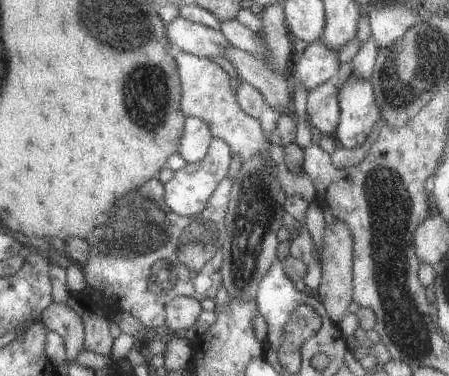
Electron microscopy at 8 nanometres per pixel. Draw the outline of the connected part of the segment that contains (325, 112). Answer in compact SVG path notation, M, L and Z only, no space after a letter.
M347 61L340 66L333 76L325 82L311 87L305 102L305 114L308 124L321 135L333 135L338 121L337 84L350 74L351 63Z

